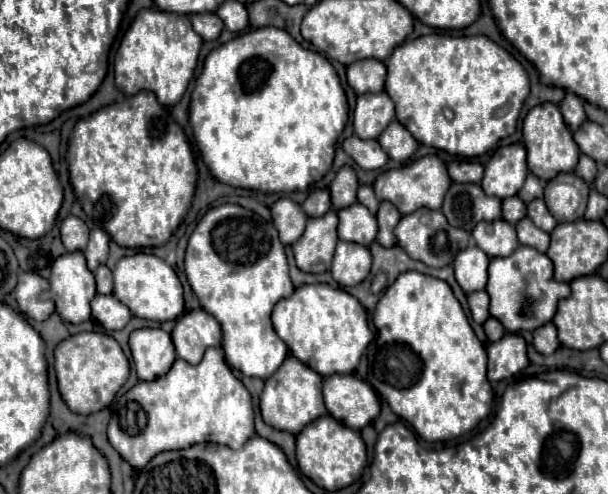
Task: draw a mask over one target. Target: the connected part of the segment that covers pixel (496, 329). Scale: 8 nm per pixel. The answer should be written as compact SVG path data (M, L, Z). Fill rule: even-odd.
M489 317L489 319L485 321L483 329L485 329L485 335L487 335L489 341L499 341L499 339L505 335L503 325L501 325L497 319L493 319L493 317Z

